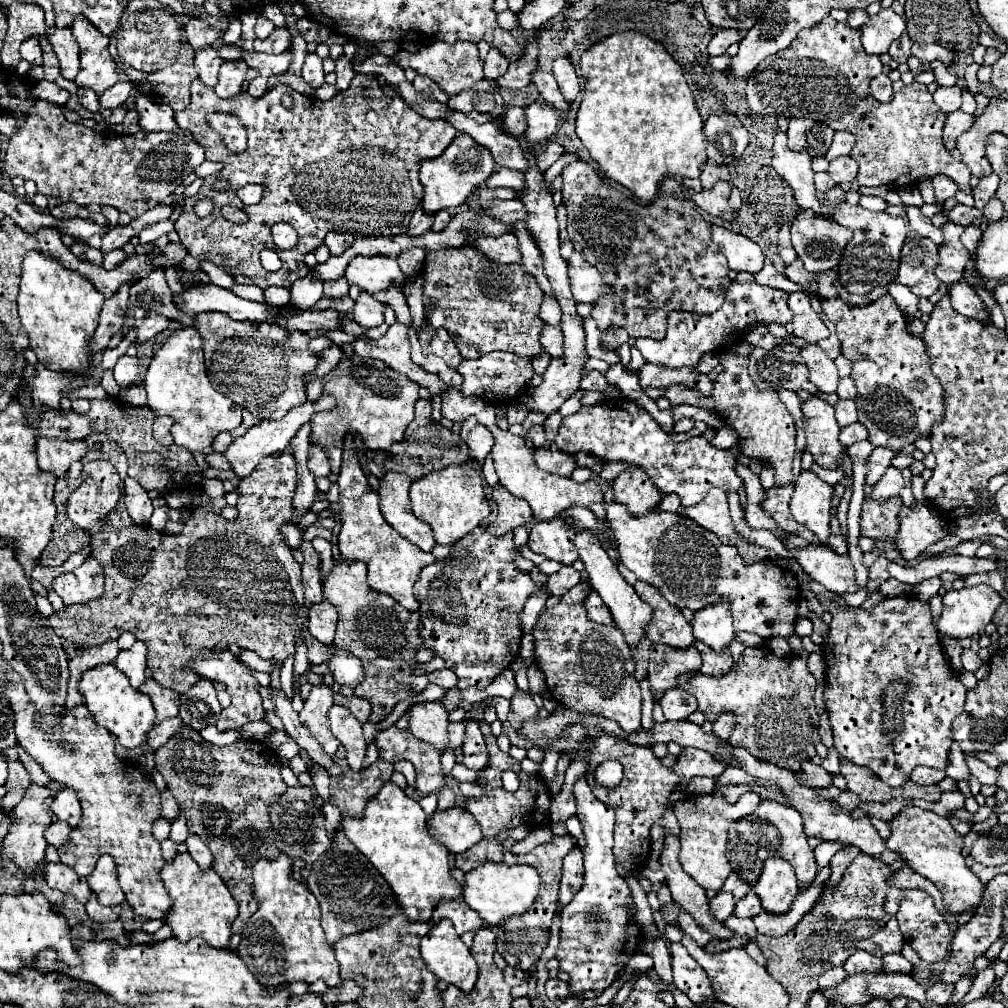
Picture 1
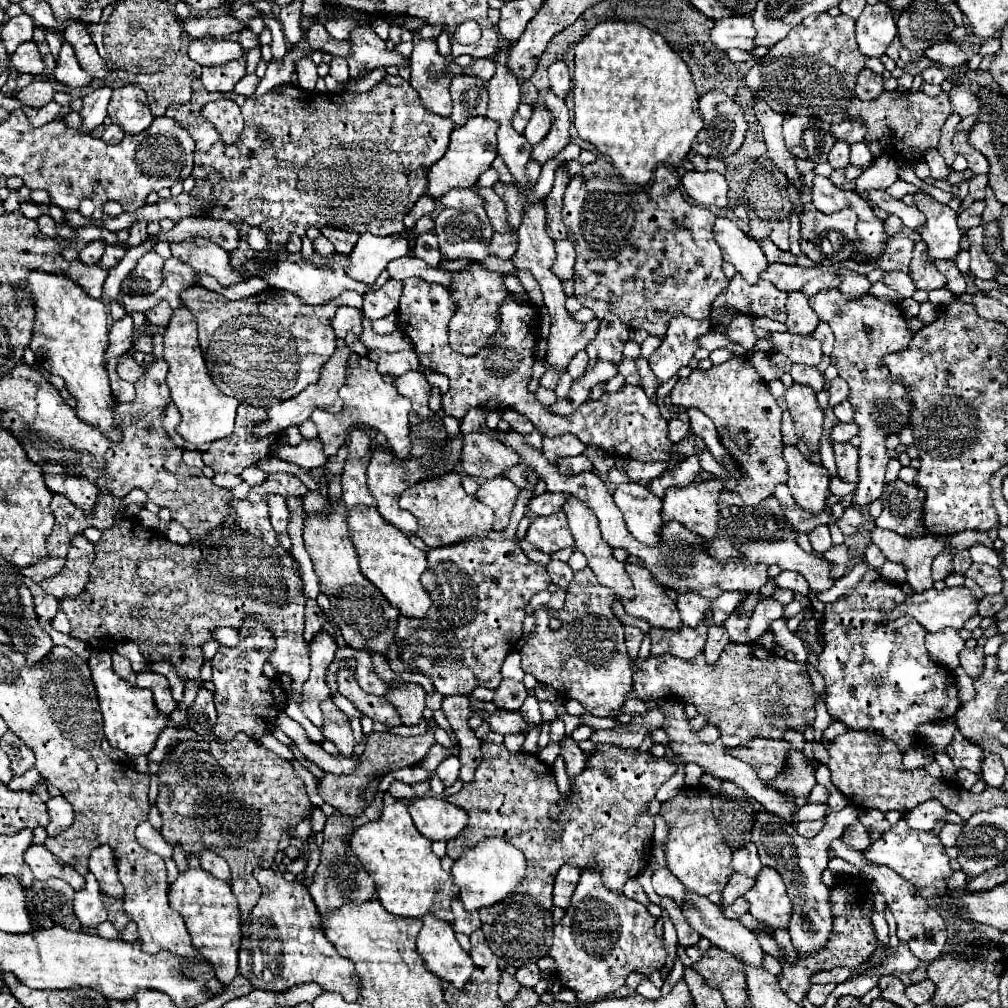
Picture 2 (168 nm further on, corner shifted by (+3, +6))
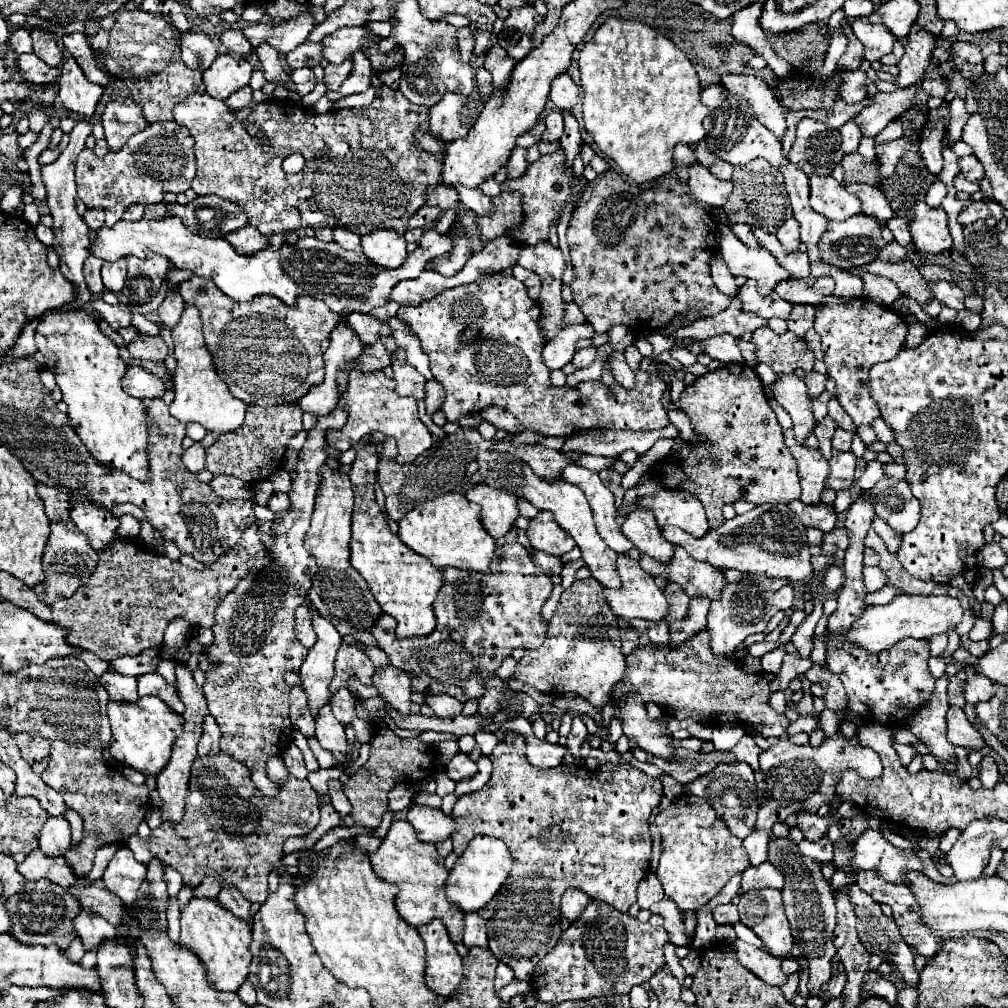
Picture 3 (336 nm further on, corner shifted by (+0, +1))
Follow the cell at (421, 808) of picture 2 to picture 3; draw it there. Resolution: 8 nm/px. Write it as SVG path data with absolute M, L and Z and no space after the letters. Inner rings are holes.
M411 805L407 813L407 821L415 829L415 835L419 841L439 843L451 837L453 833L453 821L449 815L443 815L439 809L423 807L423 805Z

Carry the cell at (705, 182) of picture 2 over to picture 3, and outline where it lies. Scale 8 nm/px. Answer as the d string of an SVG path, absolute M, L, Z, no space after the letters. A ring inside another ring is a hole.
M693 163L689 167L689 191L695 201L707 207L723 207L727 203L727 197L731 195L731 189L731 181L717 179L701 163Z

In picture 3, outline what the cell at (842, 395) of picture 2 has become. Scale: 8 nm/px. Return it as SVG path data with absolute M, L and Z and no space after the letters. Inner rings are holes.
M825 391L821 397L813 399L813 417L815 421L821 421L823 417L827 417L827 403L829 403L831 395Z

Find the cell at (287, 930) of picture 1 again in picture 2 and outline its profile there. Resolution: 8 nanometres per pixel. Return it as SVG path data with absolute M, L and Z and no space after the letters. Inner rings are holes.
M262 866L254 870L254 878L262 886L262 894L246 922L242 922L240 974L260 990L280 992L302 982L316 982L324 990L342 994L346 1002L356 1002L358 982L354 978L354 966L326 940L320 928L318 908L308 888L300 882L284 880L278 870Z

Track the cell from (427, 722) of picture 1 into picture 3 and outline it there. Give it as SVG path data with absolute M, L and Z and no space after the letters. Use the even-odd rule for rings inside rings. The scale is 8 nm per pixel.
M385 665L373 673L373 685L379 689L383 699L397 709L401 715L409 715L411 705L411 681L401 669Z

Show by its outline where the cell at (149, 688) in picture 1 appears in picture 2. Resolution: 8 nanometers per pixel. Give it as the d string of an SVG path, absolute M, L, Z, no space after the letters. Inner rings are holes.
M142 672L142 674L138 674L138 686L152 690L154 702L156 702L156 708L160 714L168 716L176 708L176 700L172 698L172 688L162 674Z

